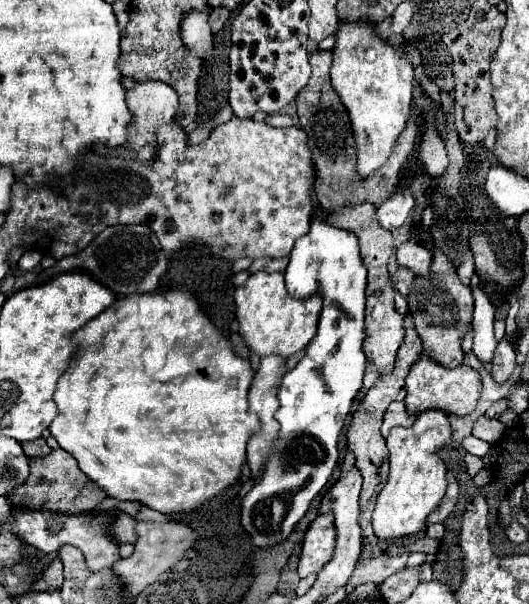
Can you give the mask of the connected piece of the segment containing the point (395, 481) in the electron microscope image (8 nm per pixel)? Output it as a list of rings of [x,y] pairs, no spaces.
[[[441,410],[421,412],[409,428],[395,428],[387,436],[389,478],[377,496],[373,510],[373,532],[381,540],[411,536],[425,528],[427,516],[439,506],[445,494],[445,464],[439,458],[443,446],[459,448],[453,440],[449,414]]]

